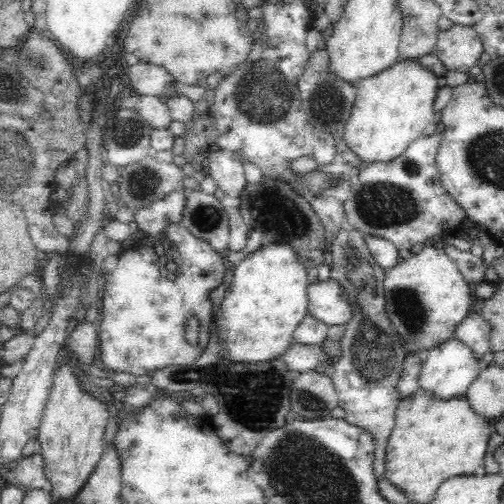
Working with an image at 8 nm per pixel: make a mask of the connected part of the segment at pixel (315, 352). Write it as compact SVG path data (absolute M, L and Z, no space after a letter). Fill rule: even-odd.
M294 341L287 347L287 351L282 356L282 361L288 370L294 373L303 373L322 368L330 362L330 358L318 346Z

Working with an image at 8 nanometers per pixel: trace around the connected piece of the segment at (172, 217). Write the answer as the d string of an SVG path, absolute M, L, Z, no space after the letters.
M174 190L164 198L155 199L150 204L136 209L134 221L145 237L154 237L160 234L169 222L181 220L184 204L184 190Z

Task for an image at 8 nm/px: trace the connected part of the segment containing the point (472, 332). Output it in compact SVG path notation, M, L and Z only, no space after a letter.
M470 312L458 326L454 338L472 353L476 362L480 362L489 351L490 328L479 314Z

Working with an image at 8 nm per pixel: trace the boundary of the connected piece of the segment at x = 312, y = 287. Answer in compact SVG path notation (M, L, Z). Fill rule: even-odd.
M334 281L307 284L307 313L326 326L346 324L351 317L351 308L347 304L342 289Z

